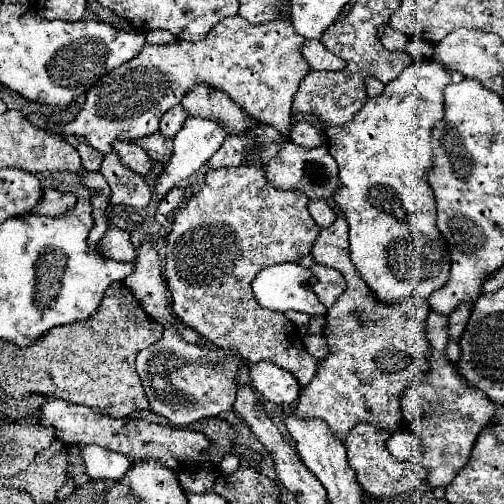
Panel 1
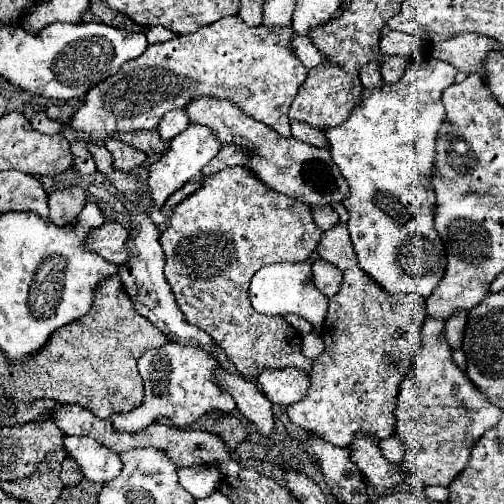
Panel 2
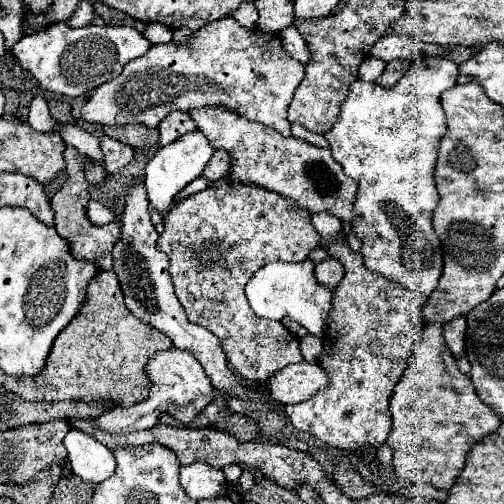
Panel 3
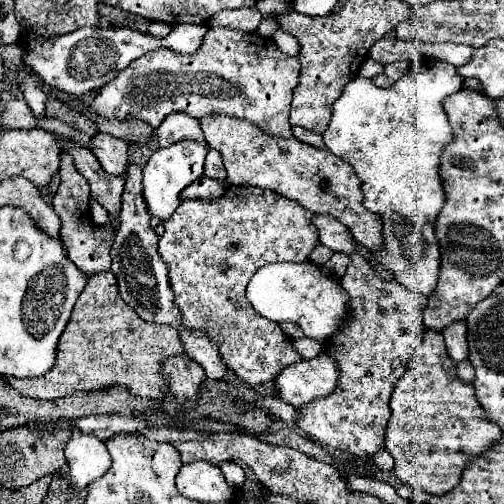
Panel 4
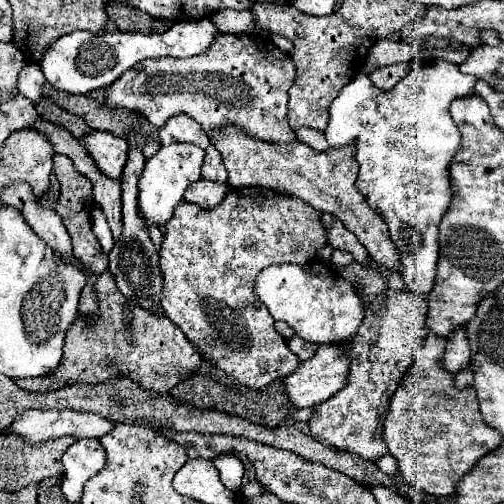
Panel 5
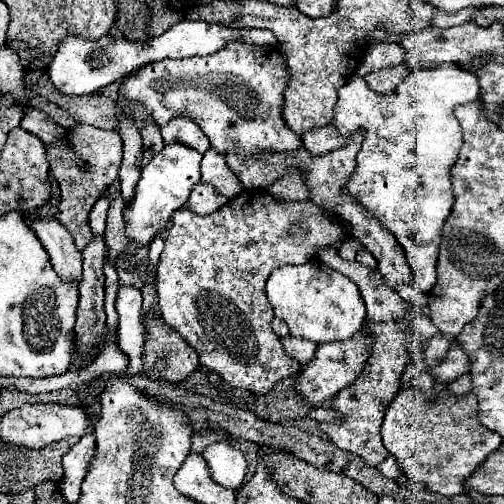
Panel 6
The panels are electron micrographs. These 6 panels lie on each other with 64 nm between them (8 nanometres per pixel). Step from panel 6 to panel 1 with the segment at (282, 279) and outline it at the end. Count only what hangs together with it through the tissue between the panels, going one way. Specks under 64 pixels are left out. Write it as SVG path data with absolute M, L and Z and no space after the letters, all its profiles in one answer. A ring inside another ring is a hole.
M274 264L264 268L260 274L256 274L254 282L252 282L252 290L254 290L254 298L262 308L268 310L276 310L276 312L286 312L286 310L296 310L296 312L304 312L308 316L324 316L326 314L326 306L320 304L318 296L314 294L312 286L310 286L310 268L304 268L302 264Z

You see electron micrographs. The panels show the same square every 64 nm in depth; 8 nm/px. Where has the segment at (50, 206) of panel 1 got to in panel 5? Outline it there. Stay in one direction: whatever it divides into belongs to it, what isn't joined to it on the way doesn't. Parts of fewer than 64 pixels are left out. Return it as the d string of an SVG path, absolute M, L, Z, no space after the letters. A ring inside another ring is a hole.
M54 154L54 174L60 182L60 198L56 204L56 214L62 218L64 226L70 232L72 238L72 248L74 248L74 256L82 262L82 266L92 268L94 272L104 272L108 268L108 258L102 254L102 248L96 240L96 236L92 234L92 222L90 222L90 212L94 208L94 196L92 196L92 182L82 176L72 160L64 154Z

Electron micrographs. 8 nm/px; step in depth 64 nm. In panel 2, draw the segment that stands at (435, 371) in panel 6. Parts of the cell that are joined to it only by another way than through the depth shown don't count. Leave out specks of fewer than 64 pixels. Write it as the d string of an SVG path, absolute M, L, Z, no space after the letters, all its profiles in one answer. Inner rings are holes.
M464 310L456 312L454 316L448 318L446 326L444 326L444 332L446 332L446 340L450 344L452 350L458 350L462 348L462 334L464 334L464 326L466 326L466 314Z

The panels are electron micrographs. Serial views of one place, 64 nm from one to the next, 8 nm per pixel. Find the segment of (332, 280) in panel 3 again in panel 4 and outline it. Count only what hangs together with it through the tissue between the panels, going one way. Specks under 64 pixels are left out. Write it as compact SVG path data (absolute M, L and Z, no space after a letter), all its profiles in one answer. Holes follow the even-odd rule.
M334 254L334 256L322 266L322 270L328 272L328 274L332 274L332 276L334 276L334 272L336 272L336 274L344 274L346 268L348 268L346 264L350 264L350 256L348 256L348 254Z

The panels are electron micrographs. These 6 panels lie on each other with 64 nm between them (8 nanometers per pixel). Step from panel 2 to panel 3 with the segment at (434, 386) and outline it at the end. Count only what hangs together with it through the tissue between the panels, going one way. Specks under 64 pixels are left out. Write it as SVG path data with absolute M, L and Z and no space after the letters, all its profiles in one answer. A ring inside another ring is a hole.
M428 324L422 332L420 350L412 356L410 368L404 372L400 382L394 388L390 398L390 412L392 412L392 430L386 438L386 444L394 452L392 466L396 476L404 482L412 484L430 484L438 490L450 490L456 484L458 474L464 468L468 452L486 436L494 434L500 426L500 418L492 412L474 392L470 378L462 376L456 368L456 358L448 352L442 336L442 324Z

